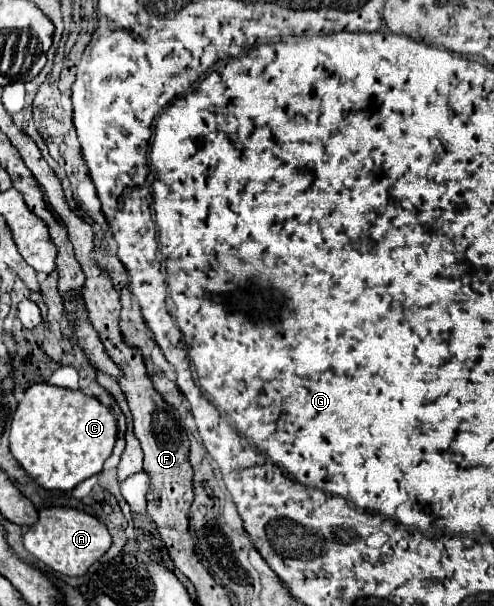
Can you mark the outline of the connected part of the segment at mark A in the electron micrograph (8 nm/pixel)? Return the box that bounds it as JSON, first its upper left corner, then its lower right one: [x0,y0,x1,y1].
[23,508,111,576]

